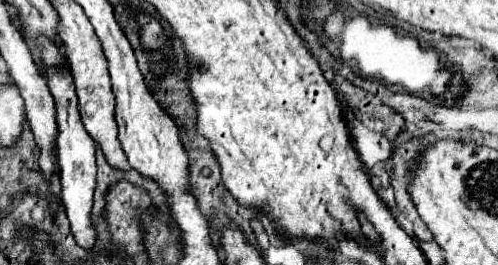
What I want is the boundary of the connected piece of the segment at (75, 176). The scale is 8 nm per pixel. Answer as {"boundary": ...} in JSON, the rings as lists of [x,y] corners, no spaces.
{"boundary":[[[67,67],[67,73],[51,73],[47,77],[47,85],[51,89],[51,95],[55,97],[55,109],[57,109],[57,157],[61,167],[61,199],[71,223],[71,231],[75,235],[75,241],[89,249],[95,243],[95,229],[91,225],[91,205],[93,205],[93,191],[95,191],[95,141],[87,137],[87,129],[83,129],[83,121],[79,117],[79,99],[75,93],[75,83],[71,77],[71,67]]]}

